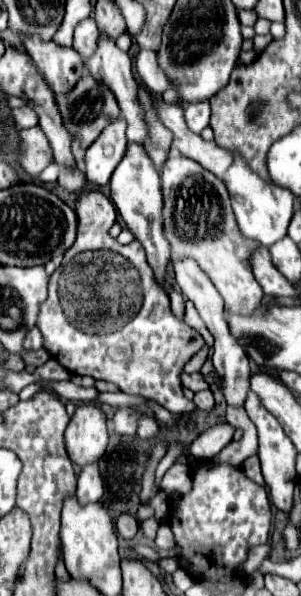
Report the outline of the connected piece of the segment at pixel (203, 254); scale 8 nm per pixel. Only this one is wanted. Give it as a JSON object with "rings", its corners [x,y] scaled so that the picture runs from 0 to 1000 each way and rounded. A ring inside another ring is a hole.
{"rings":[[[585,262],[558,268],[605,268],[605,279],[545,279],[532,292],[545,326],[545,393],[571,413],[571,436],[605,430],[651,433],[664,450],[738,493],[751,520],[831,527],[877,497],[831,446],[850,406],[824,406],[797,393],[764,346],[764,329],[738,302],[631,265]]]}

